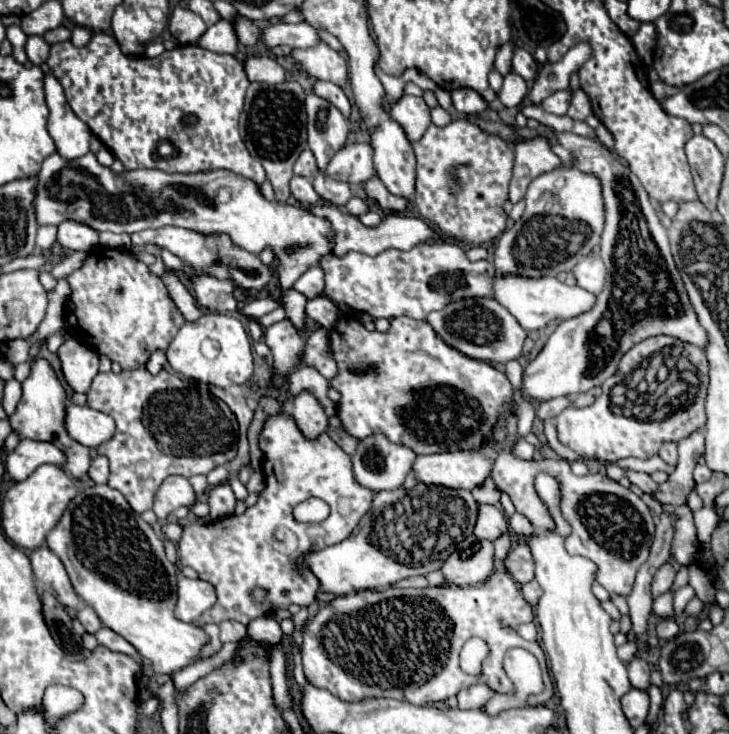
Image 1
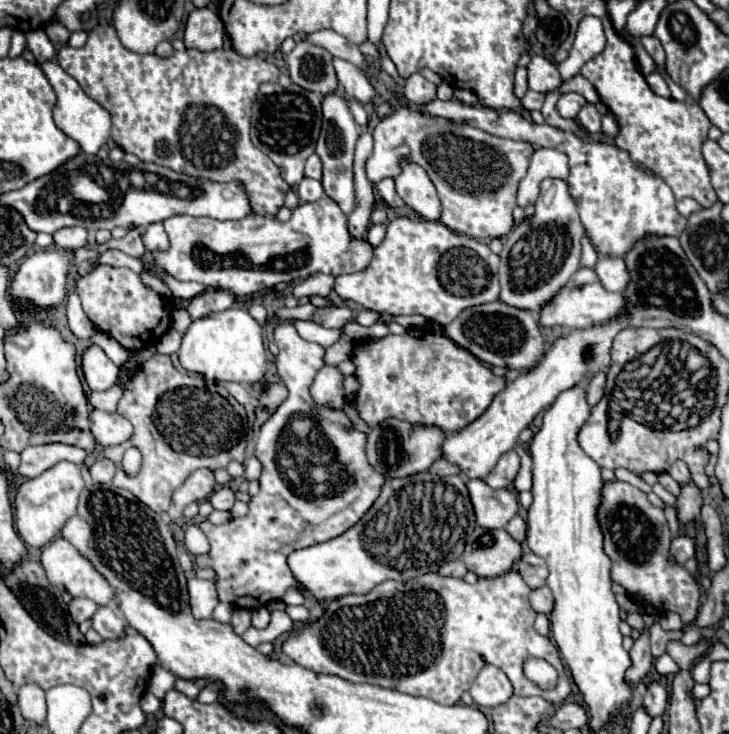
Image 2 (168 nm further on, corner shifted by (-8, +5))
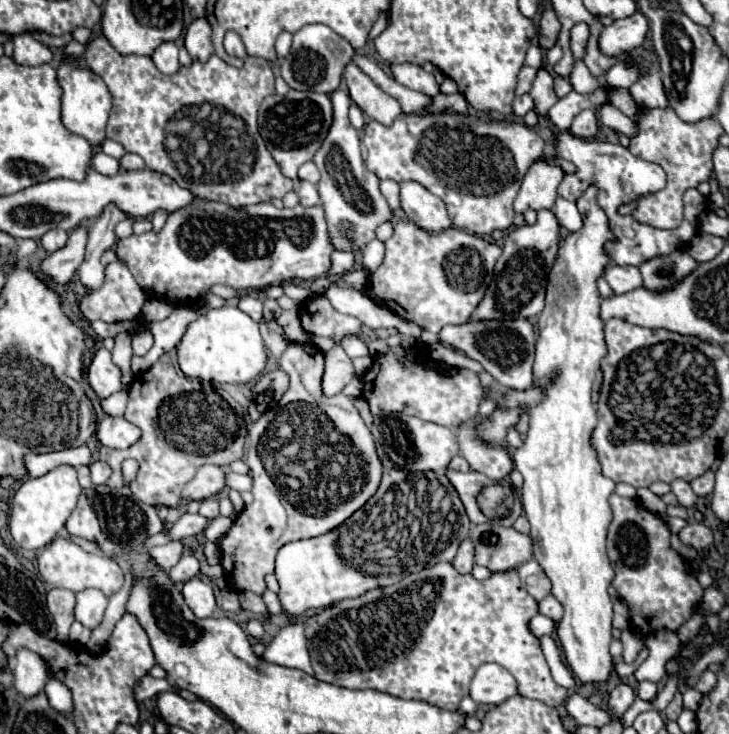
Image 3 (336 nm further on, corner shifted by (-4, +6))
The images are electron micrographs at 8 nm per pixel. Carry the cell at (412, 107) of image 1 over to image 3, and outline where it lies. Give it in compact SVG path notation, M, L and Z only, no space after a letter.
M393 64L391 66L393 70L393 78L411 88L411 90L417 90L417 92L423 92L427 96L437 96L439 94L439 84L435 82L433 74L427 74L421 66L415 66L415 64Z

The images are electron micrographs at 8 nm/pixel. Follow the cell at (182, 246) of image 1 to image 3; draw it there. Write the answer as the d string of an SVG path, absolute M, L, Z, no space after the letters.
M199 198L195 200L195 204L189 204L179 212L171 212L159 234L155 232L139 234L137 248L141 258L131 258L131 236L129 236L117 242L115 252L121 260L127 262L127 268L141 284L141 288L145 288L147 292L161 294L159 298L167 298L173 302L197 300L213 284L231 286L237 292L241 292L241 290L263 290L265 286L283 284L293 278L315 280L321 274L325 276L329 272L331 254L335 250L327 232L323 206L311 206L311 208L295 206L279 210L271 202L267 202L247 208L231 208L227 204L199 200Z

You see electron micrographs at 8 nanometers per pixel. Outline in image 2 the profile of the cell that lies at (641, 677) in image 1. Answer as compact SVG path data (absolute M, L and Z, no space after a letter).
M653 681L647 687L645 699L643 699L643 709L647 711L649 717L661 717L665 713L665 707L667 707L667 691L657 681Z

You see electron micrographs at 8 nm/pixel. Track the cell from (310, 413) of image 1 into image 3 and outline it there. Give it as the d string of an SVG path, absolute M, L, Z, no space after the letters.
M335 346L333 350L325 354L325 372L323 372L323 382L321 382L323 394L325 396L339 394L345 388L345 384L349 384L353 374L355 370L349 356L343 352L343 348Z

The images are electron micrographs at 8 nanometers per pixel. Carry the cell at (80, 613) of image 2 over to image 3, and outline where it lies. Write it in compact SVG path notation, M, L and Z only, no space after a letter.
M53 588L47 594L47 608L55 618L59 642L65 642L65 644L69 642L67 634L69 634L71 624L75 622L75 604L77 604L77 598L75 598L75 592L71 592L71 590Z

